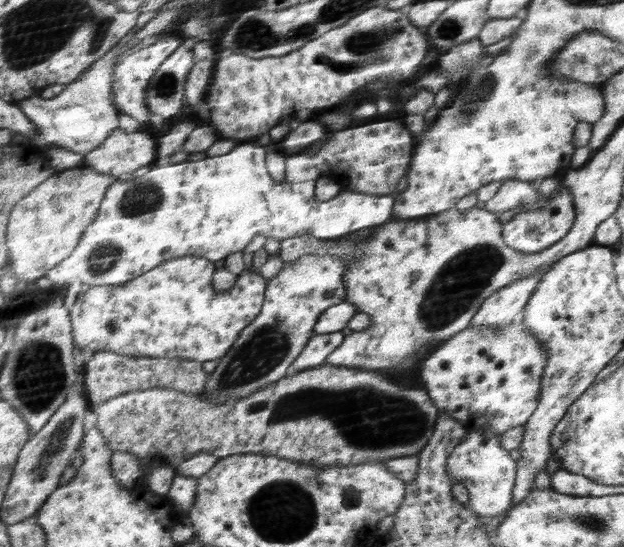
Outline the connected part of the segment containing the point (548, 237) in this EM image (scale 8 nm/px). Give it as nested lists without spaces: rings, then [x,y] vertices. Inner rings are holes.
[[[559,179],[559,186],[551,197],[543,199],[541,206],[535,209],[519,211],[504,224],[504,243],[513,250],[521,253],[539,253],[552,248],[568,235],[572,225],[576,223],[575,195],[563,181]]]

